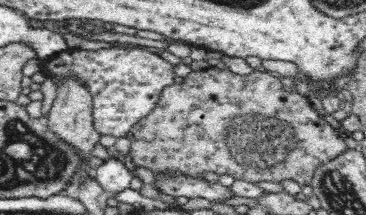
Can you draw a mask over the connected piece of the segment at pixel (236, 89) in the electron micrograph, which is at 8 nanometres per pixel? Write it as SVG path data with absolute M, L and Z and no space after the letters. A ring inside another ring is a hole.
M217 67L191 71L183 83L165 87L153 110L126 135L130 141L131 162L135 167L149 168L154 174L184 174L203 179L205 172L215 172L251 183L295 180L301 187L309 186L317 166L337 158L348 147L343 135L321 119L307 97L285 89L280 79L276 74L257 70L246 75Z

